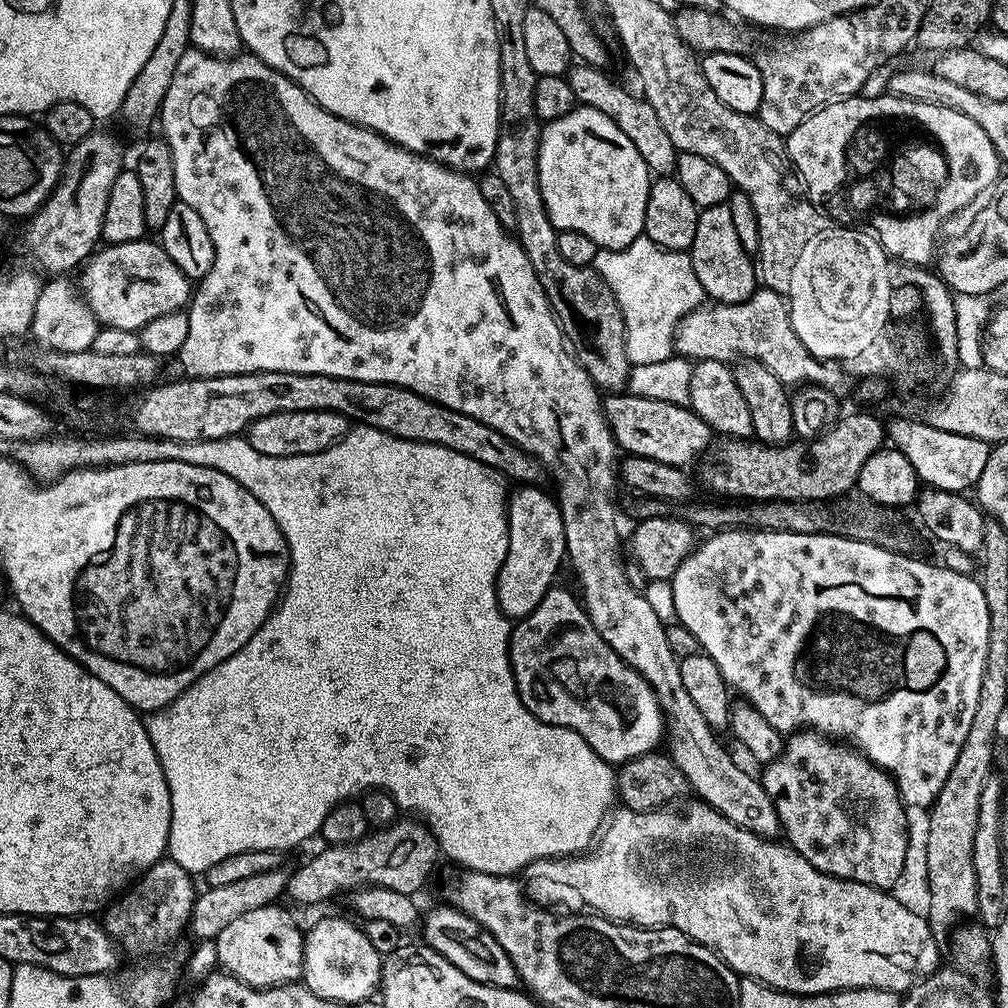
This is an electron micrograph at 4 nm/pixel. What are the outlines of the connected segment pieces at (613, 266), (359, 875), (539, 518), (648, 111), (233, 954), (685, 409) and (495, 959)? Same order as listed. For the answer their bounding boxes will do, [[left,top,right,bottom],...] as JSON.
[[594,234,706,365],[286,818,441,904],[496,486,568,622],[566,62,678,177],[214,903,305,988],[602,390,714,468],[423,906,520,988]]

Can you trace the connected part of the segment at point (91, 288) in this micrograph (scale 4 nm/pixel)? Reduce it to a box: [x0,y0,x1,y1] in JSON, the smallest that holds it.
[78,240,189,333]

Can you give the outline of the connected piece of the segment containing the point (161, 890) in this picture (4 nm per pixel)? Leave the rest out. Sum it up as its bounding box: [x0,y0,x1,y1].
[102,858,198,952]

